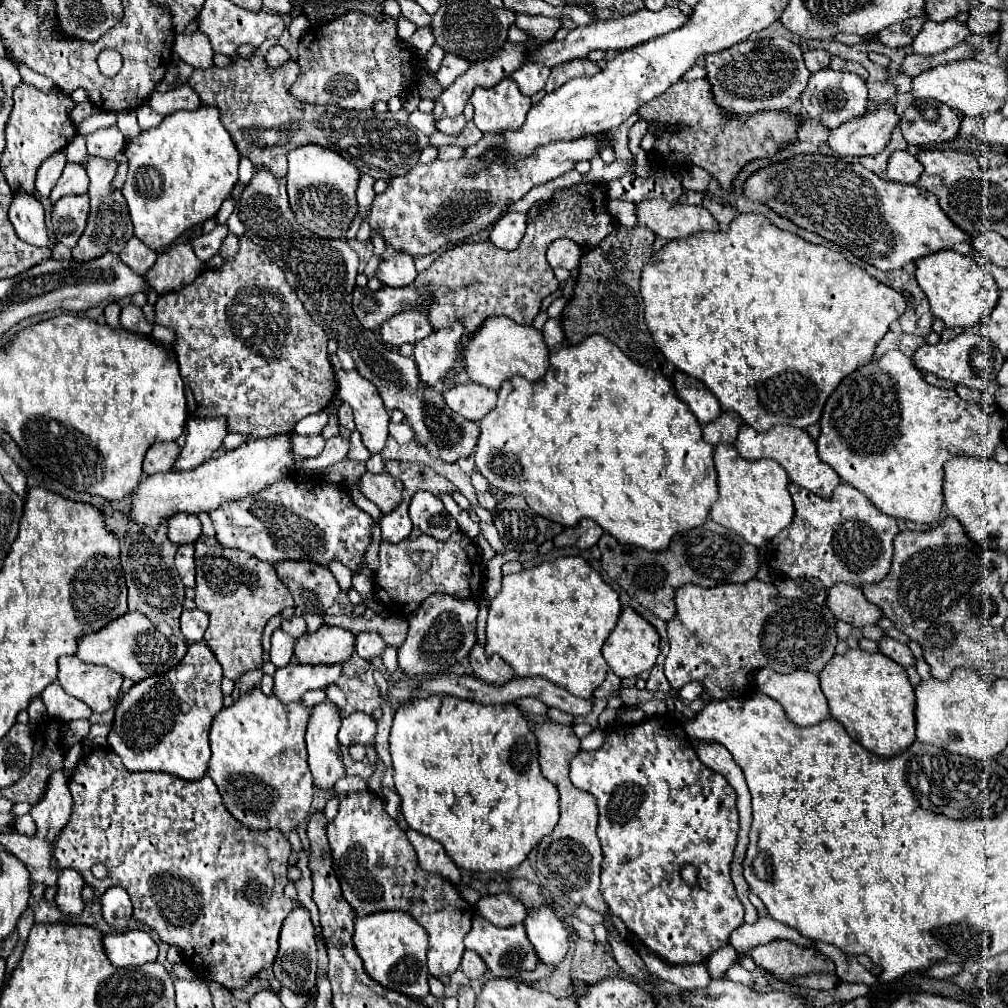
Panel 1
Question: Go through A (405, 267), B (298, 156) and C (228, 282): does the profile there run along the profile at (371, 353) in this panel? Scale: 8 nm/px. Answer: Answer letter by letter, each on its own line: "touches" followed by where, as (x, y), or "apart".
A: apart
B: touches (302, 224)
C: touches (288, 284)

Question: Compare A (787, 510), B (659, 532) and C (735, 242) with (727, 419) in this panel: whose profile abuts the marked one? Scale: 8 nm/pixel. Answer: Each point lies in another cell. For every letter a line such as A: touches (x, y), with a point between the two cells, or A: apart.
A: touches (724, 442)
B: touches (704, 437)
C: touches (735, 412)

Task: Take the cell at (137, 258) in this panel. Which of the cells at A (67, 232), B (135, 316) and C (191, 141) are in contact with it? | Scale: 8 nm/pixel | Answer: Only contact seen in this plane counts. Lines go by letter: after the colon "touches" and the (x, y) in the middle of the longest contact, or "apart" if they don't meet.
A: apart
B: apart
C: touches (144, 243)

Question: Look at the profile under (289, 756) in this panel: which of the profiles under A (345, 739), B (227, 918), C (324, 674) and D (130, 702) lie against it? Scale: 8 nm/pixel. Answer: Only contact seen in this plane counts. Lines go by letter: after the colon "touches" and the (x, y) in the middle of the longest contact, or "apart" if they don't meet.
A: apart
B: touches (234, 816)
C: touches (282, 701)
D: touches (209, 739)

